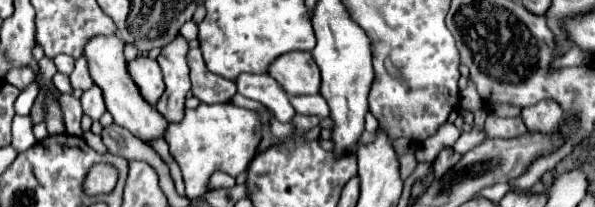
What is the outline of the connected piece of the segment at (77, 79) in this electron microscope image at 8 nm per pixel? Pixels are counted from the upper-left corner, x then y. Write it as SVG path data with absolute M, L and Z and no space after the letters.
M80 56L76 60L74 72L70 74L70 82L74 88L82 88L82 90L88 90L90 86L94 86L94 80L92 80L90 70L88 70L88 60L84 56Z

